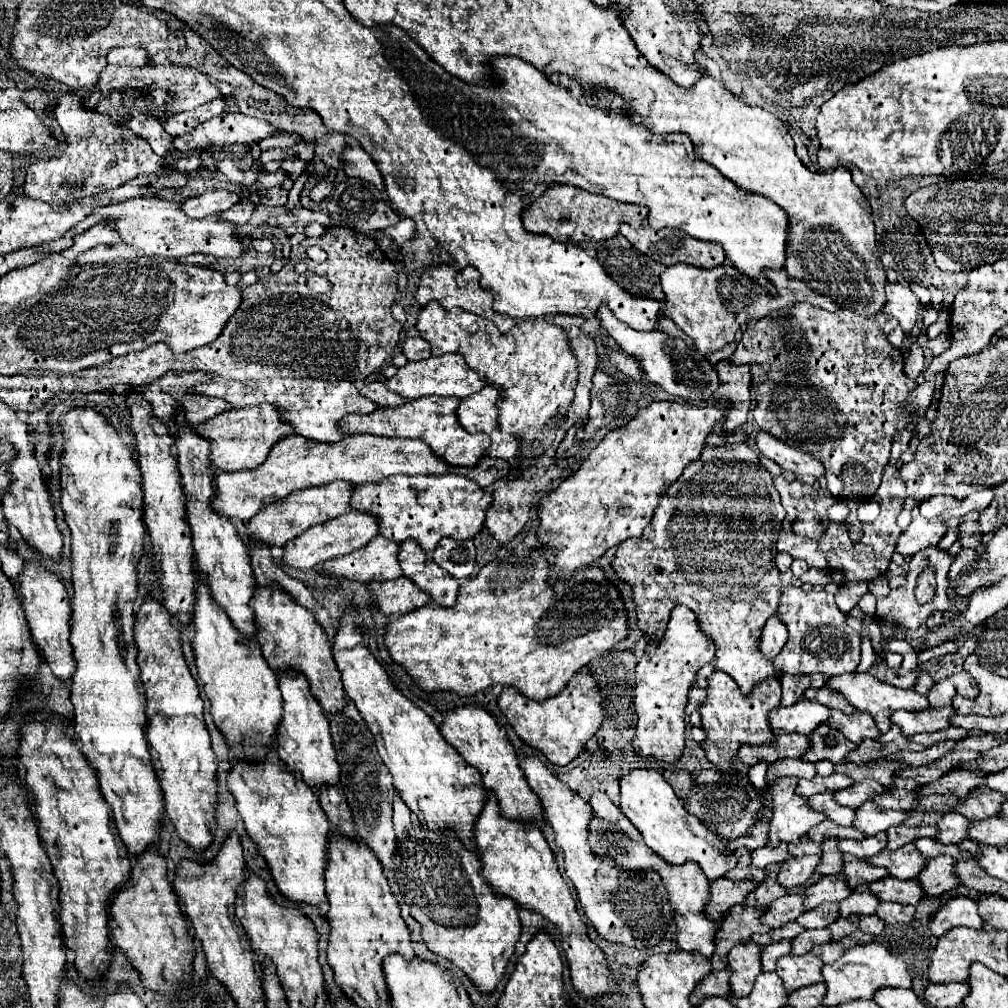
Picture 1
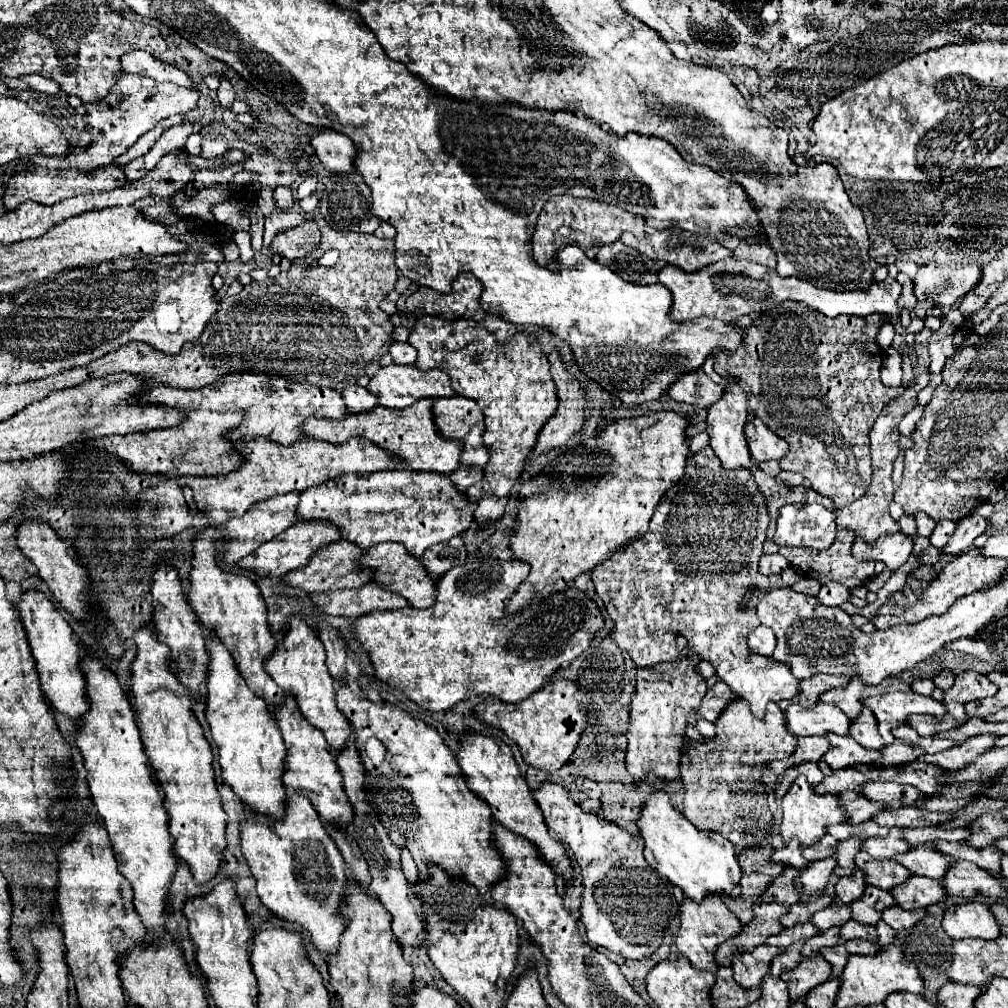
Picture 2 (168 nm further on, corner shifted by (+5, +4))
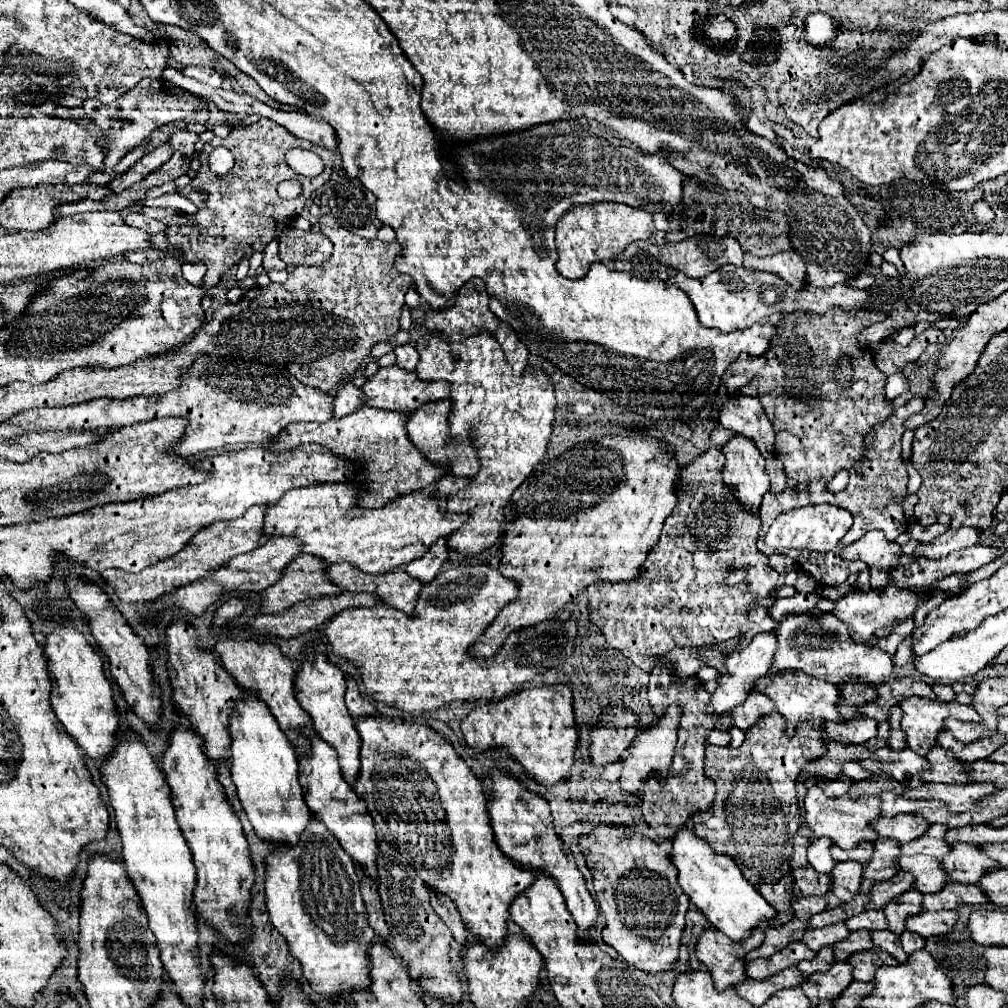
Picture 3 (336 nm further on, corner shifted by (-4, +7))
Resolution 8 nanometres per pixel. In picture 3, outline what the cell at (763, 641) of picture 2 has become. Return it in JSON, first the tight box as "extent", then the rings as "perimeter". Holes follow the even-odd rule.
{"extent":[705,632,777,720],"perimeter":[[[763,632],[763,634],[757,634],[749,646],[745,646],[743,650],[739,652],[733,652],[725,658],[725,670],[719,672],[719,678],[717,678],[717,690],[711,694],[711,700],[705,708],[705,714],[711,714],[715,716],[717,720],[721,716],[729,716],[737,706],[741,706],[747,696],[755,690],[755,682],[763,676],[767,676],[769,668],[771,668],[771,656],[775,654],[775,640],[777,636],[773,632]]]}

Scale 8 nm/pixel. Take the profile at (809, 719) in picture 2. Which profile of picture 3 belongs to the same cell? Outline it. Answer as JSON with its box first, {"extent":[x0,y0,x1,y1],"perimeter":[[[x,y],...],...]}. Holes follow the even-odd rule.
{"extent":[823,718,877,744],"perimeter":[[[873,718],[847,720],[847,724],[823,724],[827,740],[837,740],[841,744],[865,744],[871,738],[877,738],[877,722]]]}

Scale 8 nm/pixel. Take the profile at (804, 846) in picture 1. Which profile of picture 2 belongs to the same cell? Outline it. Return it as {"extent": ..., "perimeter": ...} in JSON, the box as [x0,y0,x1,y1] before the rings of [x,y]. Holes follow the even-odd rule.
{"extent":[802,835,836,861],"perimeter":[[[826,835],[820,841],[816,841],[812,847],[802,847],[802,855],[806,861],[816,861],[816,859],[824,859],[824,857],[832,857],[834,849],[836,849],[836,839]]]}

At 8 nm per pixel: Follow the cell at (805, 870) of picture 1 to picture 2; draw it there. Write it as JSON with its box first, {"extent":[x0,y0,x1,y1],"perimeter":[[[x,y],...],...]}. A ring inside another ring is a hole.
{"extent":[796,857,836,895],"perimeter":[[[834,857],[808,863],[804,869],[800,869],[800,875],[796,877],[796,887],[800,891],[806,891],[806,895],[816,895],[822,887],[828,885],[834,867],[836,867]]]}

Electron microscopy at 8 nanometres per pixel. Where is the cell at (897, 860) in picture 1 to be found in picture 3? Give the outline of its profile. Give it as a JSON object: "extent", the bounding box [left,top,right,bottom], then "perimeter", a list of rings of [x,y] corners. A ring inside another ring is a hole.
{"extent":[943,844,1003,884],"perimeter":[[[955,844],[943,858],[943,866],[951,872],[951,880],[963,884],[977,884],[985,874],[1001,870],[1003,866],[979,852],[975,844]]]}

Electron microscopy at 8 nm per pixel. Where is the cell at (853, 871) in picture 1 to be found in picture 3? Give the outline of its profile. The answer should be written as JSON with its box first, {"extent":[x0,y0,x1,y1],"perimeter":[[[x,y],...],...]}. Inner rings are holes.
{"extent":[899,854,951,894],"perimeter":[[[923,854],[901,856],[899,866],[903,872],[911,872],[915,876],[915,880],[917,880],[915,890],[919,890],[923,894],[941,892],[947,884],[951,884],[951,878],[945,872],[939,858],[923,856]]]}

